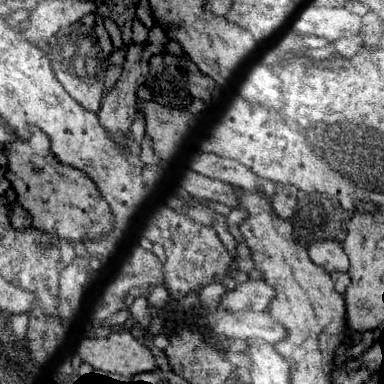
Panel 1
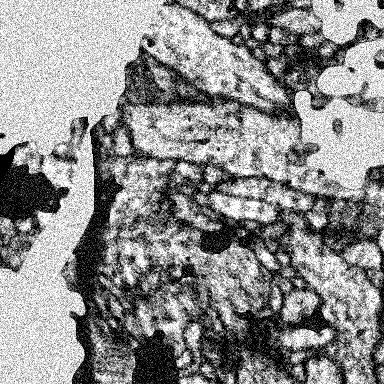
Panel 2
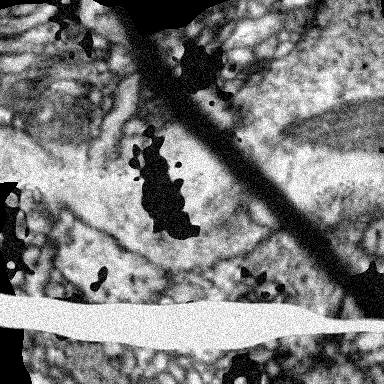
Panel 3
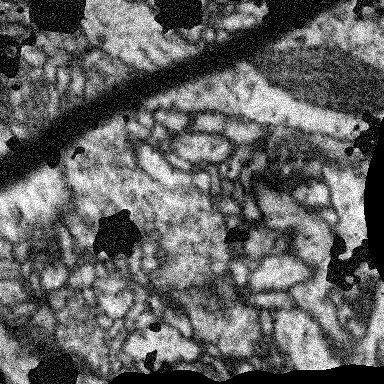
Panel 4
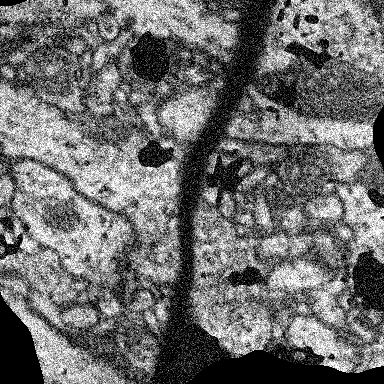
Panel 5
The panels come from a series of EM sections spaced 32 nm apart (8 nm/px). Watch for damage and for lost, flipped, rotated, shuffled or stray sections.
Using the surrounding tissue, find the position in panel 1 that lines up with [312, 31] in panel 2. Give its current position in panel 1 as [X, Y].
[312, 33]

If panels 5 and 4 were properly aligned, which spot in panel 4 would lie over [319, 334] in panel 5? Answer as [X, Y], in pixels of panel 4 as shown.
[310, 333]

